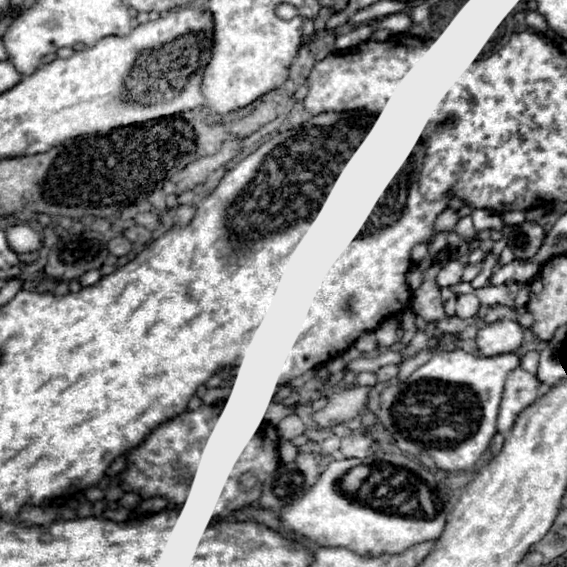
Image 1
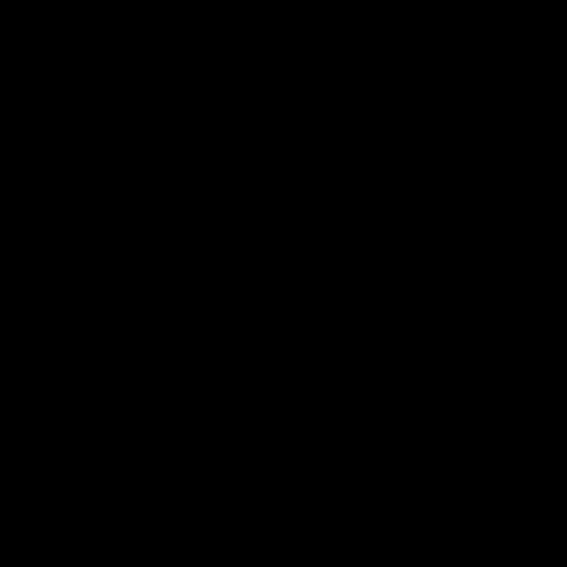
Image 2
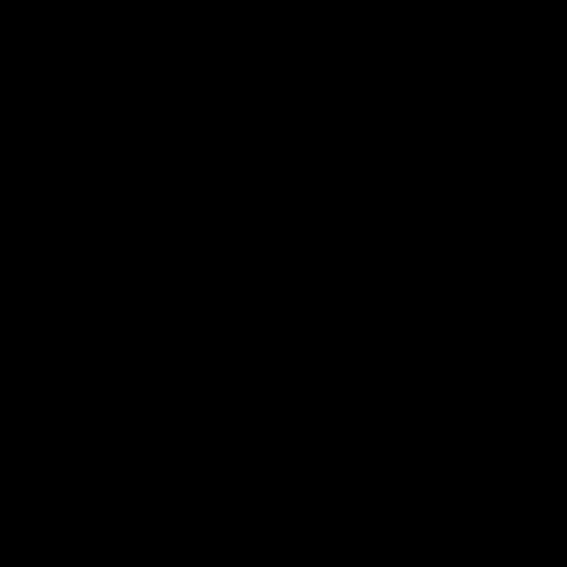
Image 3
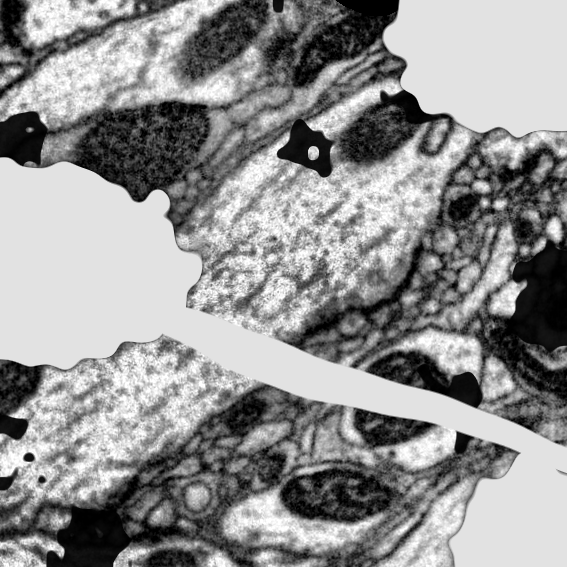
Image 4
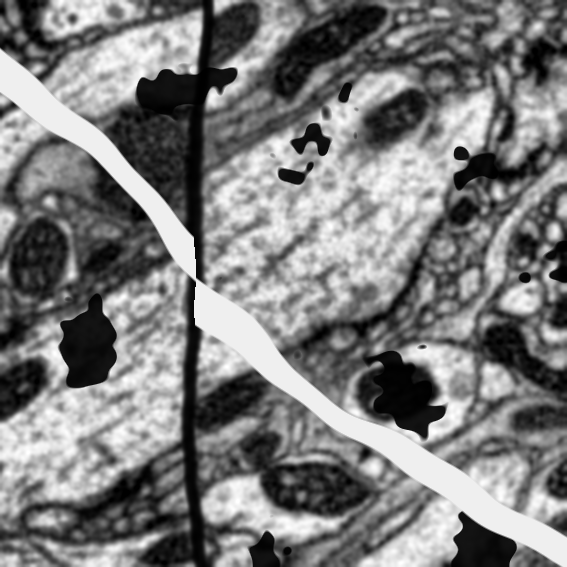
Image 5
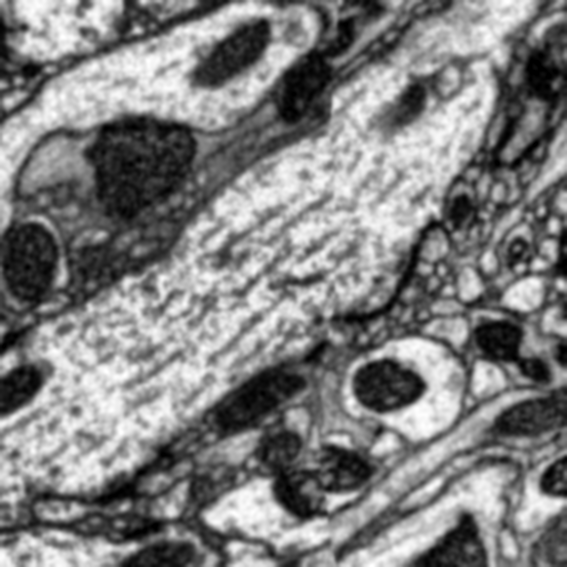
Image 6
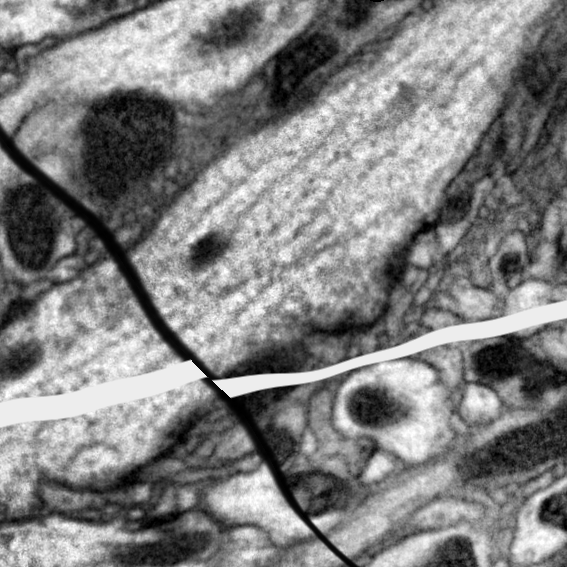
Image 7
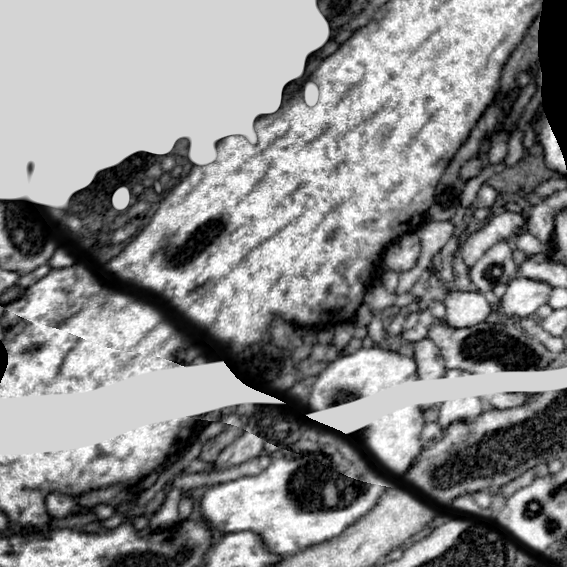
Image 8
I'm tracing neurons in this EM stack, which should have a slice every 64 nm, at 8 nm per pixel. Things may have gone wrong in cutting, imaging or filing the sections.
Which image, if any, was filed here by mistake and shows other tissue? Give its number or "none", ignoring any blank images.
none

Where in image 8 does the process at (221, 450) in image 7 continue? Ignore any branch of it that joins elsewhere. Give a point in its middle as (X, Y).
(252, 443)

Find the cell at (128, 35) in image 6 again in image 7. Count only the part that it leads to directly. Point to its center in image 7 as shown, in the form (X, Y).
(111, 4)

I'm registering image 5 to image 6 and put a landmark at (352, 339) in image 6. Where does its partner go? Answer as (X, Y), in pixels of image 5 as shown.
(352, 346)

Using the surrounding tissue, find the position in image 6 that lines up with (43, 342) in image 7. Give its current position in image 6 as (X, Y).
(38, 373)

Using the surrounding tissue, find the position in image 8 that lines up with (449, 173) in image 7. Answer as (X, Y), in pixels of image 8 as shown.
(435, 172)

